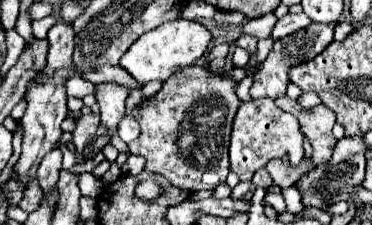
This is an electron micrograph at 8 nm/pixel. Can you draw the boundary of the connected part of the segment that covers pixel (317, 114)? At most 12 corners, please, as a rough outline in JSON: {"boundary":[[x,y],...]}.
{"boundary":[[278,97],[276,105],[298,119],[310,141],[308,169],[328,163],[336,137],[334,111],[326,105],[302,109]]}

